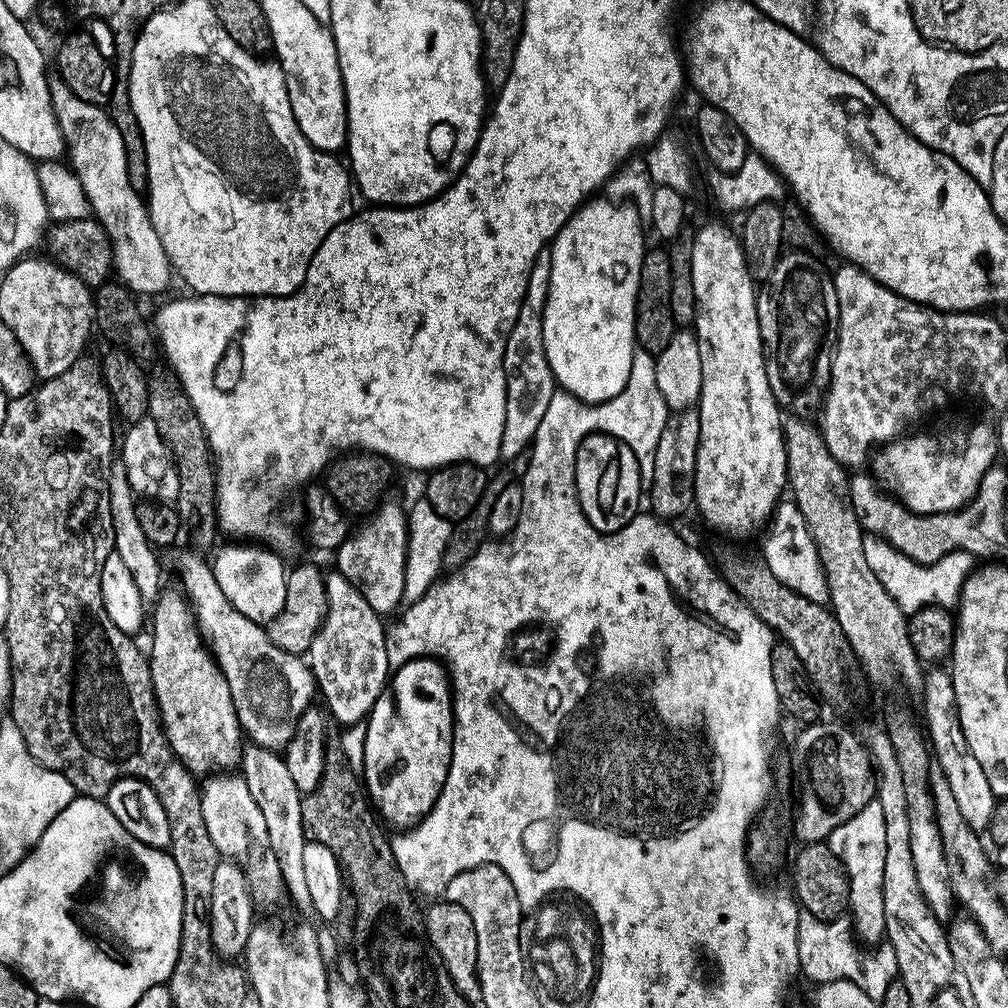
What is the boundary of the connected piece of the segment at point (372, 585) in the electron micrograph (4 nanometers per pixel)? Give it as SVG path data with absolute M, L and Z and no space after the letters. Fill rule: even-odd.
M383 504L371 513L373 516L369 524L356 528L334 552L335 571L361 592L381 618L387 617L387 612L395 613L401 607L408 544L408 517L405 509L400 509L396 504Z

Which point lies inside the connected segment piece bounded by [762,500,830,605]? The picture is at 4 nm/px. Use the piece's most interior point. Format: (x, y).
(789, 553)

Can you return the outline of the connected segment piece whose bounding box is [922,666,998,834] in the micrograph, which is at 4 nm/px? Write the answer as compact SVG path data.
M944 666L929 667L924 673L923 692L925 722L923 725L926 727L926 736L930 741L935 765L942 770L947 784L950 785L962 818L966 818L966 822L976 833L983 833L992 821L998 797L990 790L990 782L986 782L986 773L982 771L978 758L974 758L974 754L970 754L970 746L966 746L966 734L962 734L958 718L951 671Z

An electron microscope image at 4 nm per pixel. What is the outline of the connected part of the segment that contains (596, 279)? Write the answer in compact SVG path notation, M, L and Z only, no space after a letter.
M596 200L585 202L577 208L575 214L562 226L562 230L553 238L550 245L552 253L552 269L550 270L550 282L546 294L546 306L542 314L542 342L546 350L546 362L550 362L550 370L554 374L557 385L563 391L568 392L577 400L586 404L600 404L603 400L614 398L622 394L626 382L630 378L632 369L632 354L637 351L636 343L636 295L638 294L638 278L642 270L642 258L646 251L644 245L644 232L639 212L635 207L623 208L612 200Z

